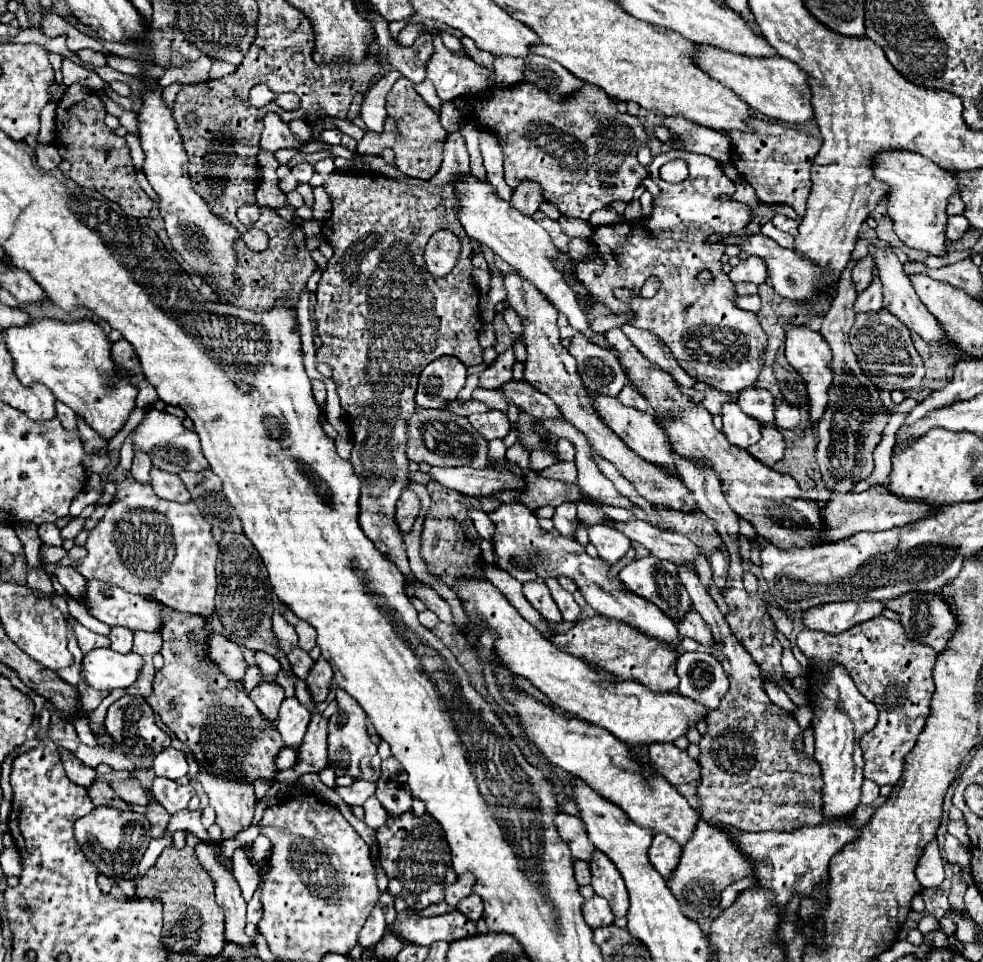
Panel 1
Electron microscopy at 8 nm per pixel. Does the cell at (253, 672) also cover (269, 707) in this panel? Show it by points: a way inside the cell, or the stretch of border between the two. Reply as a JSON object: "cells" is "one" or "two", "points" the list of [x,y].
{"cells":"two","points":[[249,694],[261,682],[276,682]]}

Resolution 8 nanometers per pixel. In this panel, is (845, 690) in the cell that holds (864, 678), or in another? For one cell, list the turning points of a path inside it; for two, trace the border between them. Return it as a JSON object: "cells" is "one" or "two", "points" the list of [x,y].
{"cells":"two","points":[[834,665],[844,667],[855,682],[859,693],[867,701],[872,701],[874,705]]}

